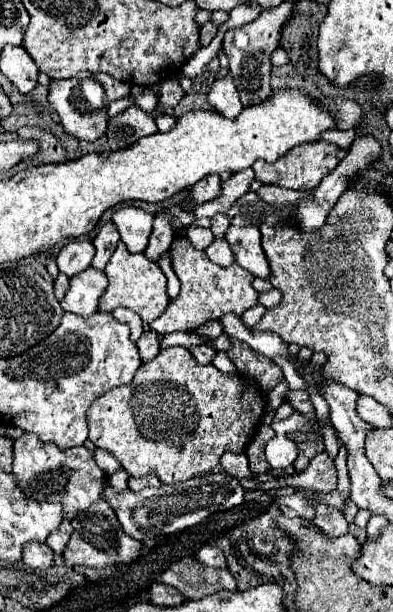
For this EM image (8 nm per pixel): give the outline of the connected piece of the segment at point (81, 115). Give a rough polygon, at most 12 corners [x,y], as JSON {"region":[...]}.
{"region":[[52,80],[48,100],[66,134],[92,142],[106,132],[106,108],[88,106],[80,82]]}

